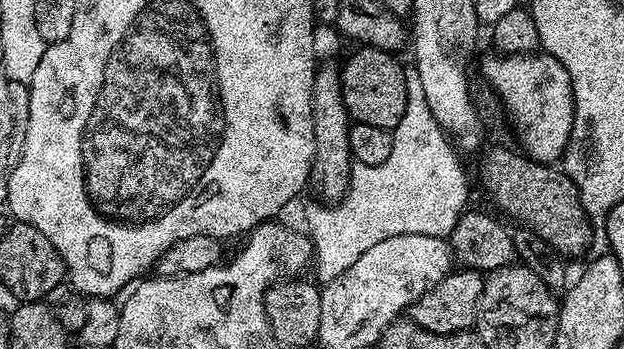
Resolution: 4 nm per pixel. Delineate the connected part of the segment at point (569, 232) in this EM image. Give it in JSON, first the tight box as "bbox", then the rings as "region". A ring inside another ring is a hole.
{"bbox":[484,148,592,258],"region":[[[492,148],[484,160],[484,184],[493,202],[502,211],[517,216],[523,227],[531,228],[550,242],[561,256],[571,258],[586,251],[592,244],[592,221],[588,219],[572,179],[559,167],[541,164],[516,152],[508,148]]]}

